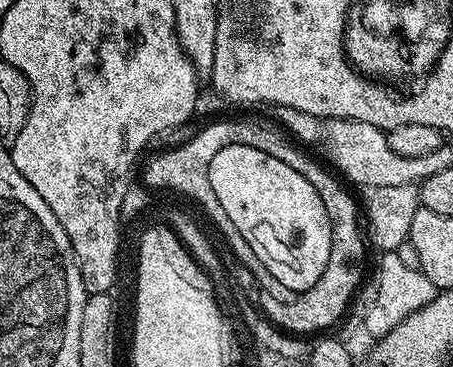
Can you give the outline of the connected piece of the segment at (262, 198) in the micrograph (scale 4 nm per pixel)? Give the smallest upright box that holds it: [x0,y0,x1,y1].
[210,145,331,291]

